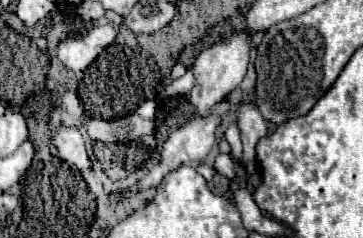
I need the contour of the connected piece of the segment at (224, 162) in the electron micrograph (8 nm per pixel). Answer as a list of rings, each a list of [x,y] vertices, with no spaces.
[[[218,155],[216,157],[216,161],[214,161],[214,169],[220,173],[220,175],[224,175],[224,177],[228,177],[228,179],[234,179],[234,163],[232,163],[232,159],[230,159],[230,155]]]

